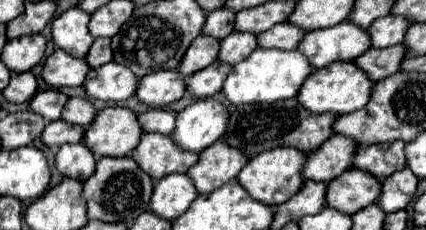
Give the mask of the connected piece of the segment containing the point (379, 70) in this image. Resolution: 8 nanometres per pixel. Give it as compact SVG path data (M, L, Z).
M394 45L386 49L368 49L364 55L354 59L354 65L362 67L362 71L370 75L370 81L380 81L398 71L404 53L406 53L404 45Z

